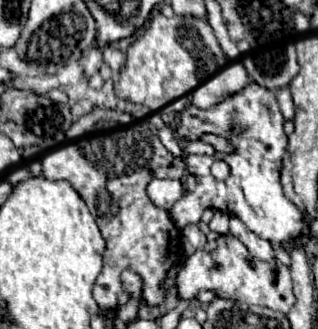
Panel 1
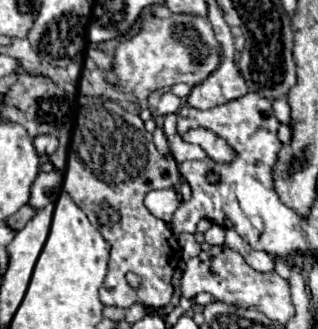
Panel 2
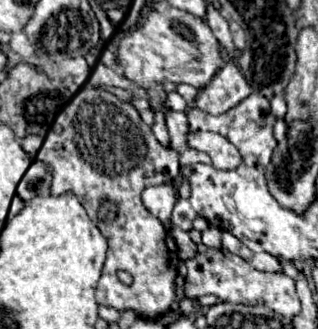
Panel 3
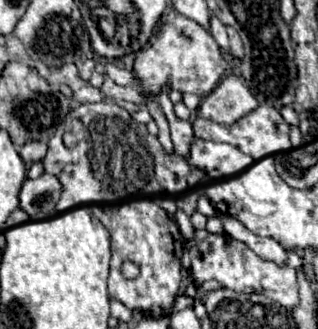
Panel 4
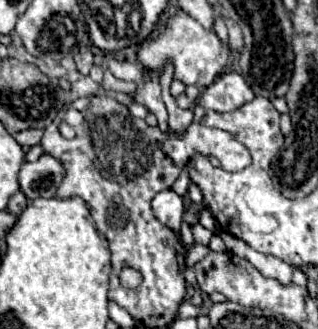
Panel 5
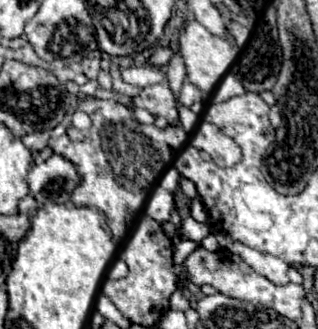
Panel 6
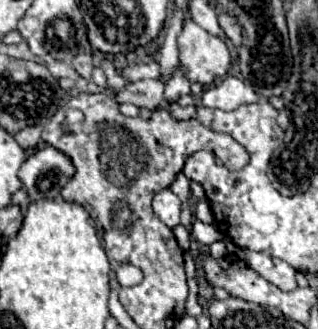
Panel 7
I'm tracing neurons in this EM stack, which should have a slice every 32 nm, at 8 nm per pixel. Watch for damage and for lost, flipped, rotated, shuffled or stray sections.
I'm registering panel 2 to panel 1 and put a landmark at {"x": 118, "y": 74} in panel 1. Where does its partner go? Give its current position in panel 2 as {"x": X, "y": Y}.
{"x": 103, "y": 69}

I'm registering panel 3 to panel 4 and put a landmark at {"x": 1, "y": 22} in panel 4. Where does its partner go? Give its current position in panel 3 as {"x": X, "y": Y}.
{"x": 11, "y": 19}

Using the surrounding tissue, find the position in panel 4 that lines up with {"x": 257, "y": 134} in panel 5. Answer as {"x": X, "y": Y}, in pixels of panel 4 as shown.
{"x": 264, "y": 144}

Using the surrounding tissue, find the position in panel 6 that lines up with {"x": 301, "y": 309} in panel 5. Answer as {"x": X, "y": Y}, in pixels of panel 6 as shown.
{"x": 295, "y": 306}

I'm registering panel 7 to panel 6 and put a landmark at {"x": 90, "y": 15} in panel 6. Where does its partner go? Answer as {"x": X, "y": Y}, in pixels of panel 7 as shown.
{"x": 82, "y": 10}

